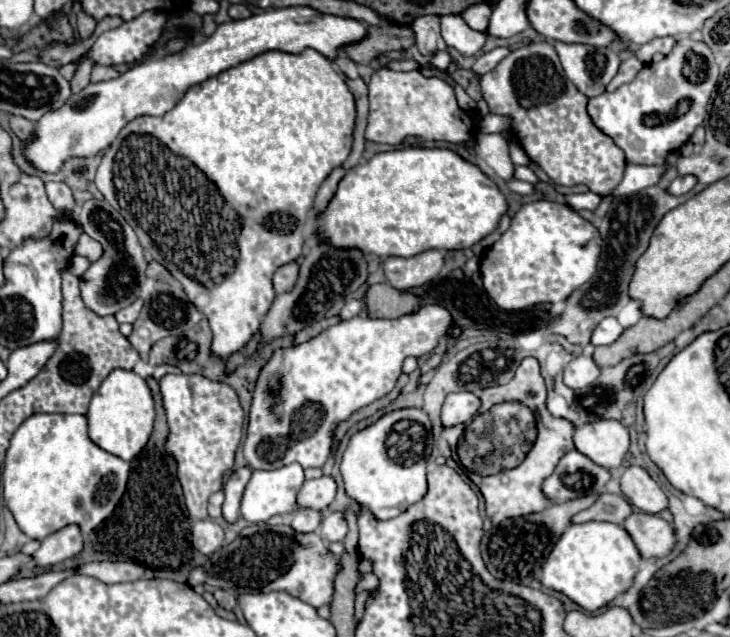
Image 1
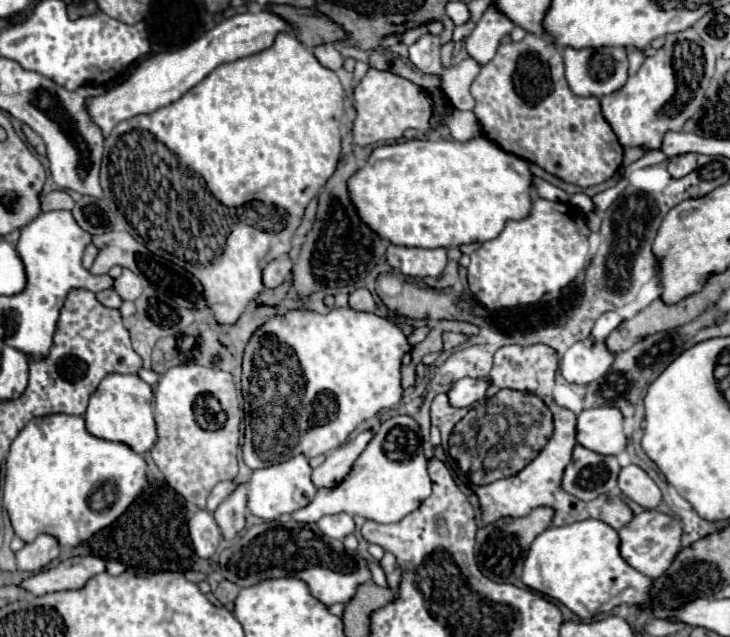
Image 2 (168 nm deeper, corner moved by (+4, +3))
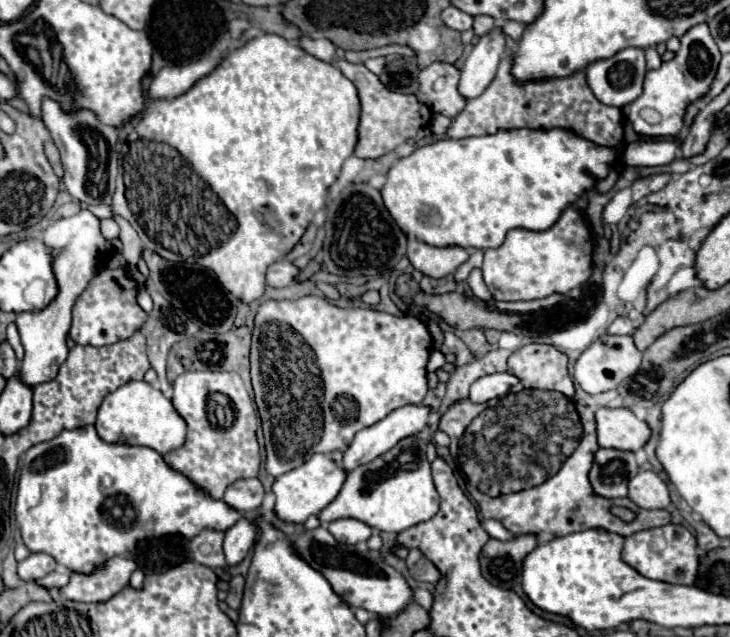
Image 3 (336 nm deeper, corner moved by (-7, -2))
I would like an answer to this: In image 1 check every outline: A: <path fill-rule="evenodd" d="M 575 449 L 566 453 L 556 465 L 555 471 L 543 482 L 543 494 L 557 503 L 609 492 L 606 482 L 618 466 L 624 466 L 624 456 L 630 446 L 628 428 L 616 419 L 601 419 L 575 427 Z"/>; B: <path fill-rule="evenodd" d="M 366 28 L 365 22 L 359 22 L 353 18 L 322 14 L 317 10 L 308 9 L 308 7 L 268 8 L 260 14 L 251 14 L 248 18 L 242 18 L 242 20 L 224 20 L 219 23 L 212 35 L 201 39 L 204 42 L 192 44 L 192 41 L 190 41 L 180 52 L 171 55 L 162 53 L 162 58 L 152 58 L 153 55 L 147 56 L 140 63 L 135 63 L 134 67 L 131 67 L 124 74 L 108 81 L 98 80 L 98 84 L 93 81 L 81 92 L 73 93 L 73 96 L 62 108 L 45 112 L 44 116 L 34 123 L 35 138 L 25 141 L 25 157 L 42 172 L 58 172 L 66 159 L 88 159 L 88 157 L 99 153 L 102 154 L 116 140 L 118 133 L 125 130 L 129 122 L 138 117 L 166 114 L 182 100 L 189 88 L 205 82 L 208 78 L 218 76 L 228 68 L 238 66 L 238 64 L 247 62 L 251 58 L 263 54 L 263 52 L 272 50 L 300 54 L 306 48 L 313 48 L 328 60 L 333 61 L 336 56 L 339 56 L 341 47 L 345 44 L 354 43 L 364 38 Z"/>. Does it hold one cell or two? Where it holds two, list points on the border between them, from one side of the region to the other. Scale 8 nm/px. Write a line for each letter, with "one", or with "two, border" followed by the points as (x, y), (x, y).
A: two, border (575, 449), (594, 461), (612, 472)
B: one

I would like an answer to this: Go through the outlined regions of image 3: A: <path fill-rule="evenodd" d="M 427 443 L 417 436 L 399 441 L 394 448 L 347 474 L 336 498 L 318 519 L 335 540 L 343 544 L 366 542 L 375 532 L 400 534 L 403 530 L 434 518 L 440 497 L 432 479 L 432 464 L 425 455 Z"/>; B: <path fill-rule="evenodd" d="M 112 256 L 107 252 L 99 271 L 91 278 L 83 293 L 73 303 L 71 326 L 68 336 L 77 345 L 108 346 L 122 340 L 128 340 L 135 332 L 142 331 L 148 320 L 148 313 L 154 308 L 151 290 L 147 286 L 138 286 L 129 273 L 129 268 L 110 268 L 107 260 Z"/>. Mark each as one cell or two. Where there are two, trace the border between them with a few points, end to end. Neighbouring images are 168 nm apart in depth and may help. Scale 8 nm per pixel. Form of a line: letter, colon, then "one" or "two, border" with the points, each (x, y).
A: two, border (326, 524), (340, 517), (354, 517), (366, 523), (375, 531)
B: two, border (139, 286), (135, 299), (136, 303), (144, 311), (148, 312)

